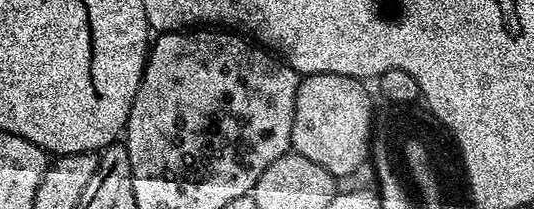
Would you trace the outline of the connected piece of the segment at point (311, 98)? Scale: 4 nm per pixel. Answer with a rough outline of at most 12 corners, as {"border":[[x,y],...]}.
{"border":[[301,77],[292,152],[335,179],[370,156],[375,105],[355,77]]}

